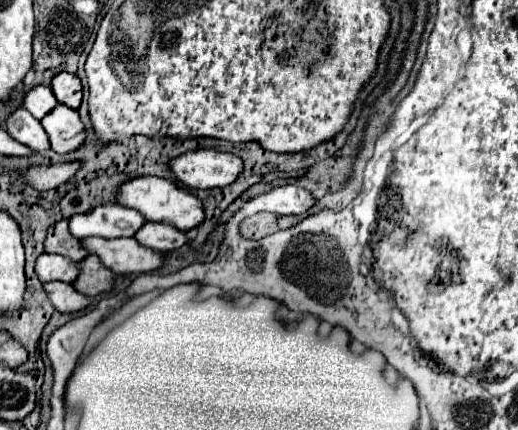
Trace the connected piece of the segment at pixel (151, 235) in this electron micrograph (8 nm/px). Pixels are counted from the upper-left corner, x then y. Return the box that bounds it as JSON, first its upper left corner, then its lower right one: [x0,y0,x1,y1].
[135,222,189,252]

